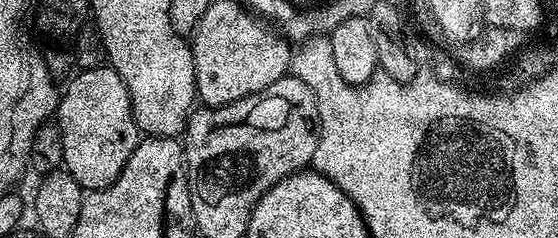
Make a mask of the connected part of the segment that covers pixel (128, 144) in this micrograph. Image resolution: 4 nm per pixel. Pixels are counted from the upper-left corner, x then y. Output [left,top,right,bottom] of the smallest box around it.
[55,67,139,192]

